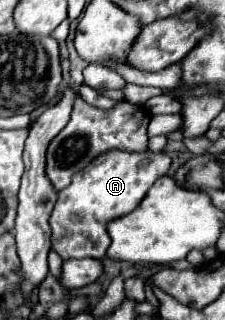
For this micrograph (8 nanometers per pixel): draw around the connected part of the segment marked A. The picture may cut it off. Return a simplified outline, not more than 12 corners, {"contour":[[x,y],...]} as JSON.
{"contour":[[108,151],[58,191],[52,251],[104,259],[166,153]]}

